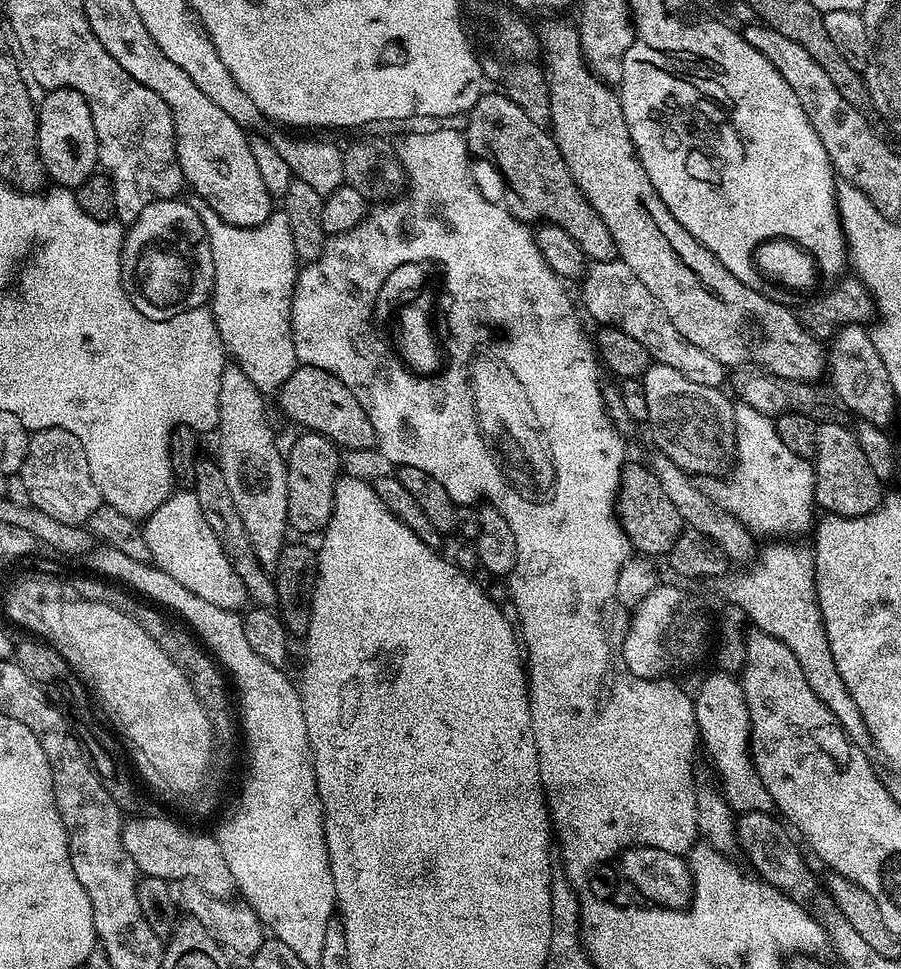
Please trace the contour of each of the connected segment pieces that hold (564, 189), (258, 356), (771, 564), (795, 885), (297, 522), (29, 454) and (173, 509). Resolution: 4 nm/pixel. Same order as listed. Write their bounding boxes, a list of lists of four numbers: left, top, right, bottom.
[[466,91,617,261],[186,196,298,393],[715,542,840,674],[736,811,816,902],[286,431,341,533],[19,428,101,525],[143,491,250,613]]

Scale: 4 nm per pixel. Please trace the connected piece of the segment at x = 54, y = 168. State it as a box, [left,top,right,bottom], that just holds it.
[36,88,98,190]

